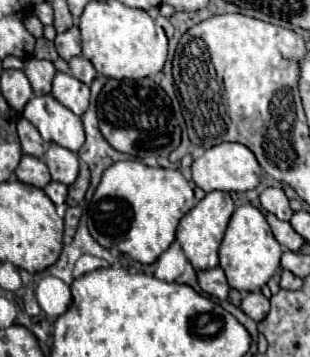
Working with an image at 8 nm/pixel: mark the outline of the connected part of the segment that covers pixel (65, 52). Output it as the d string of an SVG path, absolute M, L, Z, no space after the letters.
M73 26L63 34L57 34L55 38L55 48L57 54L69 62L73 56L81 56L81 40L79 40L79 28Z

